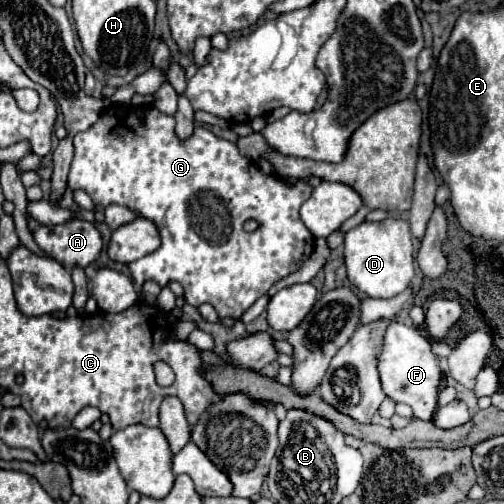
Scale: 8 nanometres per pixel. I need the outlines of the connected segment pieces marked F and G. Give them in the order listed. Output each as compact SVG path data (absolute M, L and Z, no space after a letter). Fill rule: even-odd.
M393 320L385 332L385 344L379 360L379 374L381 374L383 392L389 398L393 398L395 402L409 404L419 420L433 418L443 372L437 356L431 352L431 344L423 336L419 336L413 328Z
M153 106L107 108L93 128L73 138L75 156L67 184L71 190L85 190L95 204L121 204L157 224L161 246L129 264L129 272L137 284L155 280L165 286L169 280L177 280L185 290L187 304L201 306L209 302L215 306L219 318L239 320L257 298L265 296L281 278L297 272L313 252L315 238L299 218L299 208L311 196L313 186L305 178L289 184L277 174L263 174L253 160L239 154L233 142L217 138L203 126L197 126L187 142L181 142L173 130L175 118L165 116ZM247 220L259 222L259 228L255 232L243 230Z

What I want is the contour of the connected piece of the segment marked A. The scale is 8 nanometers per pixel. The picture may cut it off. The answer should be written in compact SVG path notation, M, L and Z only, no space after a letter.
M71 220L59 226L41 226L33 232L37 244L57 262L65 266L81 266L95 262L103 248L103 236L93 222Z

